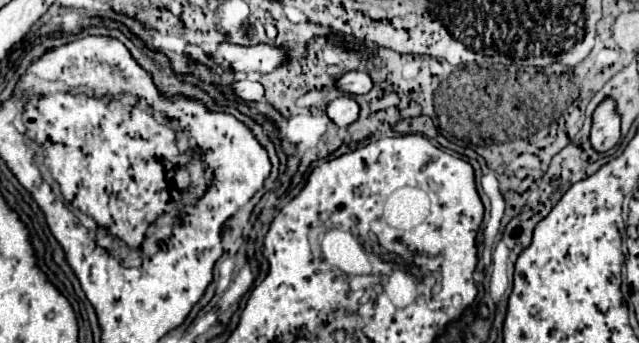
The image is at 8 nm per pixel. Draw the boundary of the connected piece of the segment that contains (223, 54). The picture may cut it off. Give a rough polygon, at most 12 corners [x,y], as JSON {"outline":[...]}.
{"outline":[[221,42],[209,56],[233,72],[273,72],[283,48]]}

